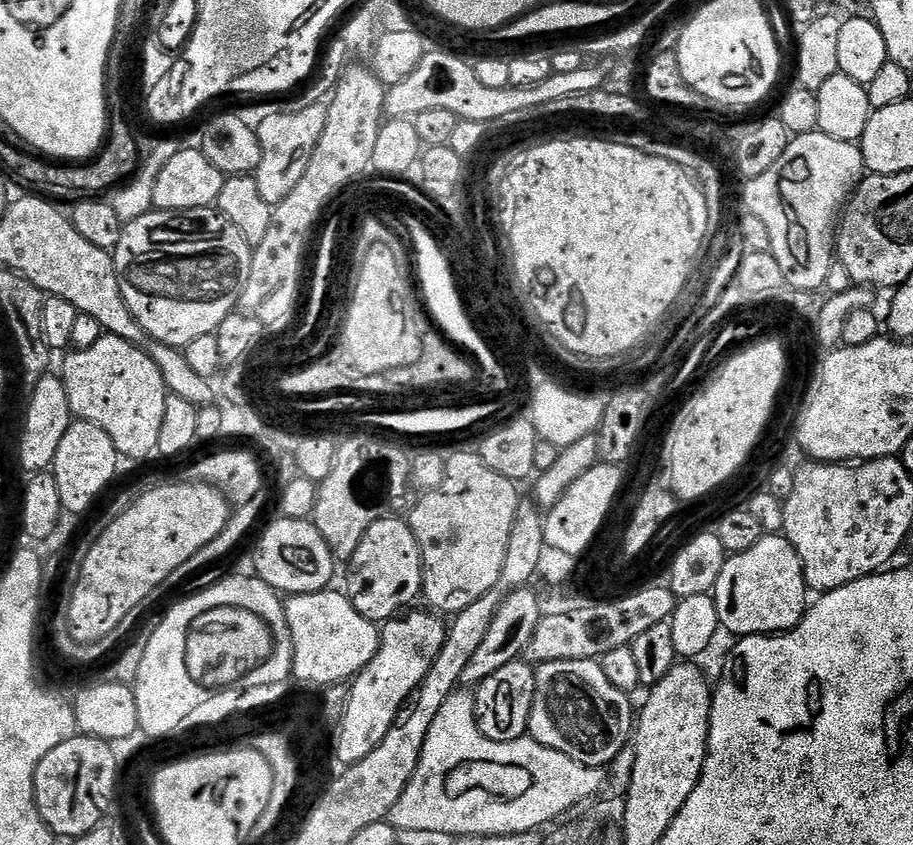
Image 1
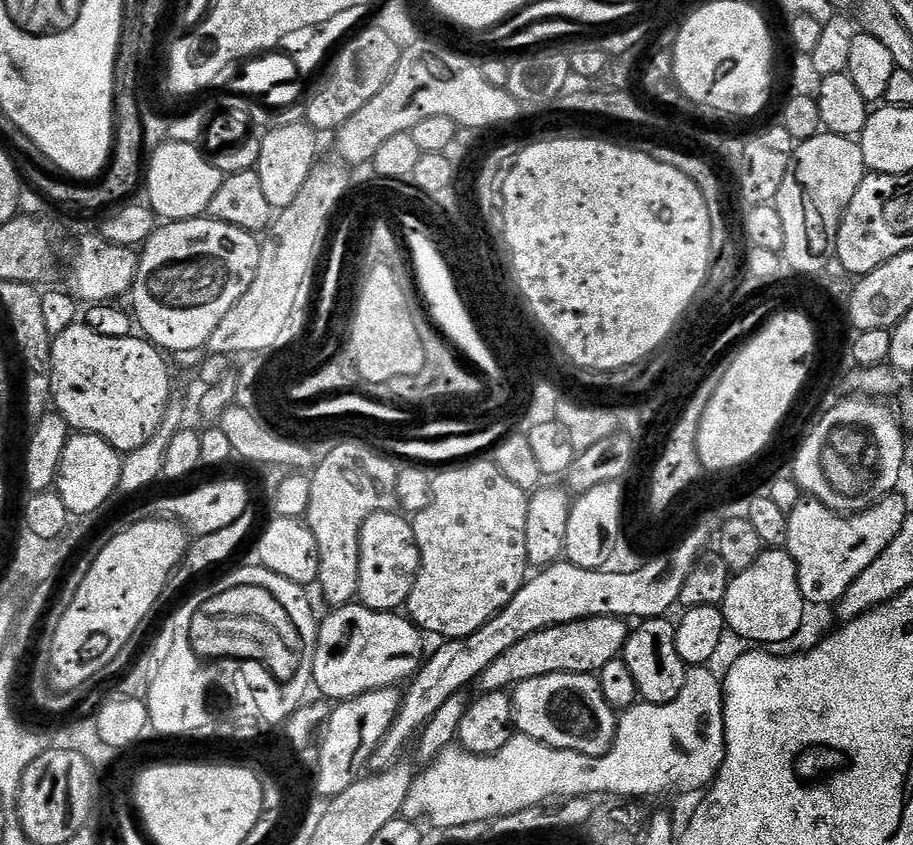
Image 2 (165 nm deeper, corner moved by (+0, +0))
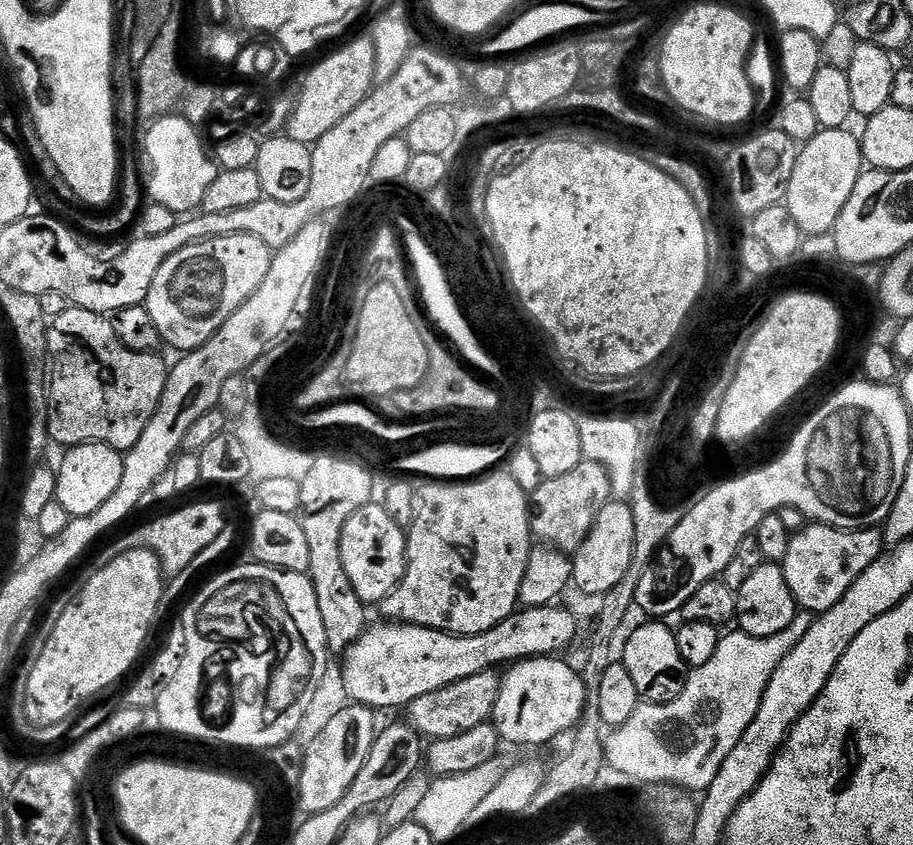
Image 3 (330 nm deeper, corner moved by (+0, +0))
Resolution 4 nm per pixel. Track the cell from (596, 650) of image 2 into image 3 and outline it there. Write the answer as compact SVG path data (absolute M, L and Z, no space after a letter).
M493 670L470 674L470 678L462 678L458 682L442 686L442 690L430 690L430 694L422 694L422 698L414 698L414 702L407 705L407 723L429 741L455 738L466 730L474 730L474 726L489 723L498 702L501 679L501 673Z

